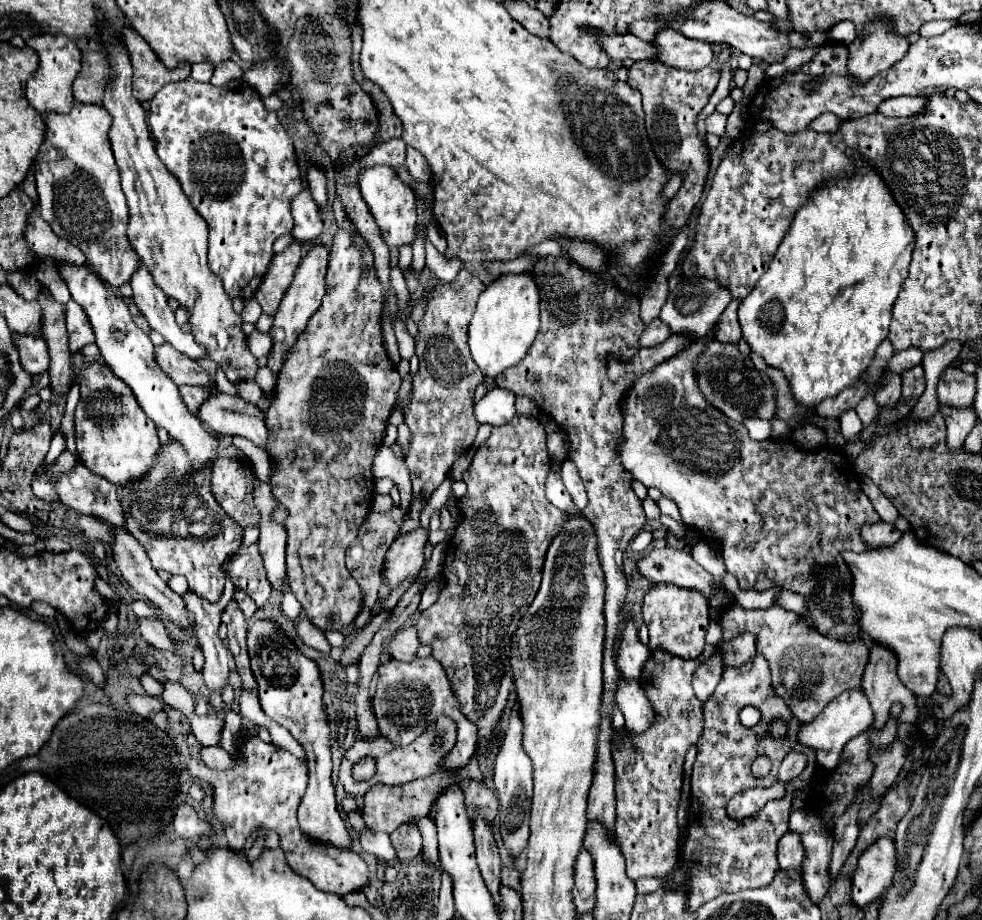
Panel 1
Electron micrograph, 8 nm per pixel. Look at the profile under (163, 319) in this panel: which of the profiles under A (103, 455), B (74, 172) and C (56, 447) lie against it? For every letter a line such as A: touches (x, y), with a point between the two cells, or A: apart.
A: apart
B: touches (134, 272)
C: apart

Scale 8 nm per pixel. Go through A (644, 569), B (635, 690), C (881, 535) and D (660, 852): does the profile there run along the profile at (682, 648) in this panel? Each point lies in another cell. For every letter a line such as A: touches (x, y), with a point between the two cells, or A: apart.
A: touches (684, 587)
B: apart
C: apart
D: touches (675, 655)

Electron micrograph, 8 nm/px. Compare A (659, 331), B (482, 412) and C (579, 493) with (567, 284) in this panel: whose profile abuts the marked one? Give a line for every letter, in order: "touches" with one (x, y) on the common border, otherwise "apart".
A: touches (640, 336)
B: touches (506, 389)
C: touches (581, 480)

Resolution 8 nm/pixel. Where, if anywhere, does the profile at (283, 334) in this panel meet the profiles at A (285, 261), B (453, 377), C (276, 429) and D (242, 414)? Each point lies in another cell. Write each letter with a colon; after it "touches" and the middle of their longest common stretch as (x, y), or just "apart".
A: touches (288, 288)
B: apart
C: touches (311, 315)
D: apart

